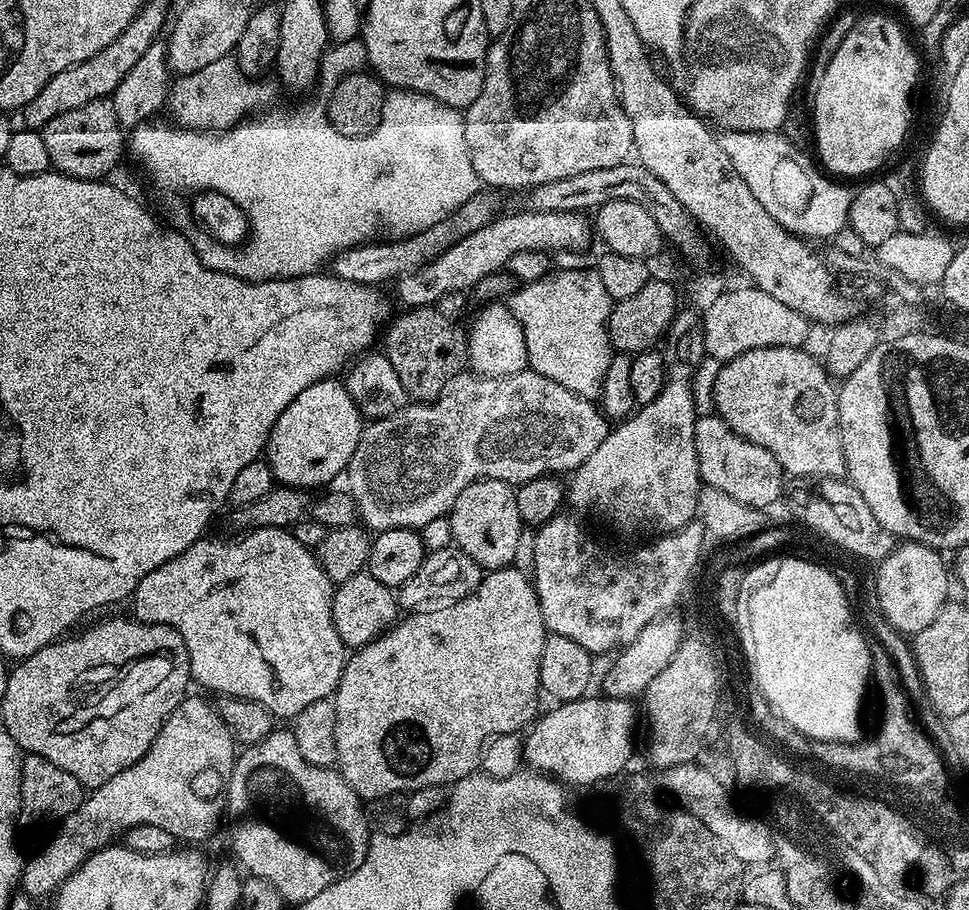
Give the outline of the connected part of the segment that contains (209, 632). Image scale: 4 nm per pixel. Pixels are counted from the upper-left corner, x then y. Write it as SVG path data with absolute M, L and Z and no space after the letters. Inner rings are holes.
M256 528L252 532L245 532L239 538L228 538L232 540L208 540L201 538L195 540L178 558L158 566L142 582L138 582L135 592L130 597L130 605L134 611L135 619L142 624L165 624L176 628L178 634L182 634L182 642L186 642L188 661L192 671L191 679L196 680L204 688L212 692L221 692L221 697L236 696L239 700L253 700L271 710L277 718L296 717L306 706L319 700L327 700L333 695L340 681L340 675L344 669L346 659L346 645L342 638L338 638L338 630L334 626L332 617L332 594L334 585L316 558L315 551L307 548L297 538L292 536L287 528Z

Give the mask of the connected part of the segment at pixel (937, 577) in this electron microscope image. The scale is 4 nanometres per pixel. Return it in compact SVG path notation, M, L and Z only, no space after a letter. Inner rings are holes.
M900 542L892 549L885 560L879 561L876 568L876 600L880 603L879 615L886 620L892 628L901 634L914 634L918 630L923 630L925 626L930 626L934 622L934 617L942 606L949 603L948 580L950 584L950 568L944 565L944 560L939 551L925 544L915 542Z

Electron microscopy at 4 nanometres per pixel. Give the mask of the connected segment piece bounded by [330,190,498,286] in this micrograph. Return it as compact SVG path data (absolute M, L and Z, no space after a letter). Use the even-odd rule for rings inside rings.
M478 190L458 210L454 210L442 222L430 226L426 230L416 233L414 236L389 239L389 244L381 242L369 242L361 244L357 248L348 248L345 252L336 253L330 264L331 275L339 280L354 282L355 284L367 284L369 286L381 286L386 280L394 282L399 276L413 272L429 264L434 258L438 258L454 242L458 242L466 234L478 230L489 224L498 214L496 210L497 193L492 190Z

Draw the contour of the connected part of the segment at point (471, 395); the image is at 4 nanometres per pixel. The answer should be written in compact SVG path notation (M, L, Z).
M465 370L454 378L450 378L450 382L446 382L446 386L435 400L409 403L402 410L395 412L393 416L371 421L361 431L360 441L346 469L346 477L348 476L346 491L354 498L359 519L365 529L371 530L373 533L394 530L395 528L418 530L422 526L426 526L426 522L430 522L433 518L447 516L452 511L458 494L462 494L462 490L466 490L466 486L470 486L476 480L501 480L507 484L519 486L539 476L555 477L557 474L562 474L560 472L565 472L565 474L575 472L578 466L582 466L582 462L586 462L586 458L590 458L590 454L594 454L594 450L598 450L598 446L602 446L602 442L607 438L609 431L610 420L608 416L589 397L579 392L566 390L564 386L558 386L558 382L554 382L537 372L525 370L504 377L484 377L477 376L471 370Z

